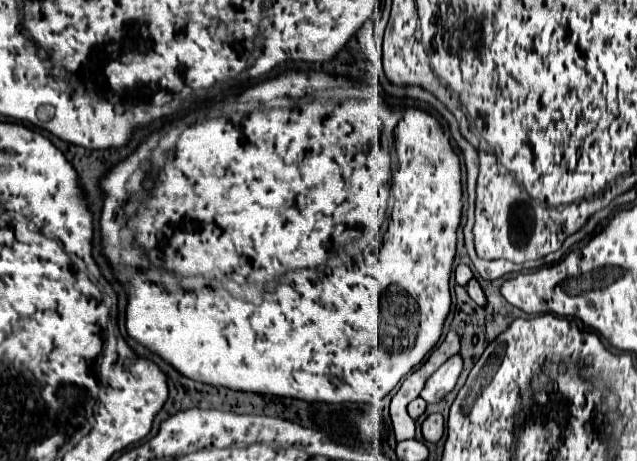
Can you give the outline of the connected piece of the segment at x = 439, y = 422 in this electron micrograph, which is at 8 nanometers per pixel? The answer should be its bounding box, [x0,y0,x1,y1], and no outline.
[421,414,445,442]

